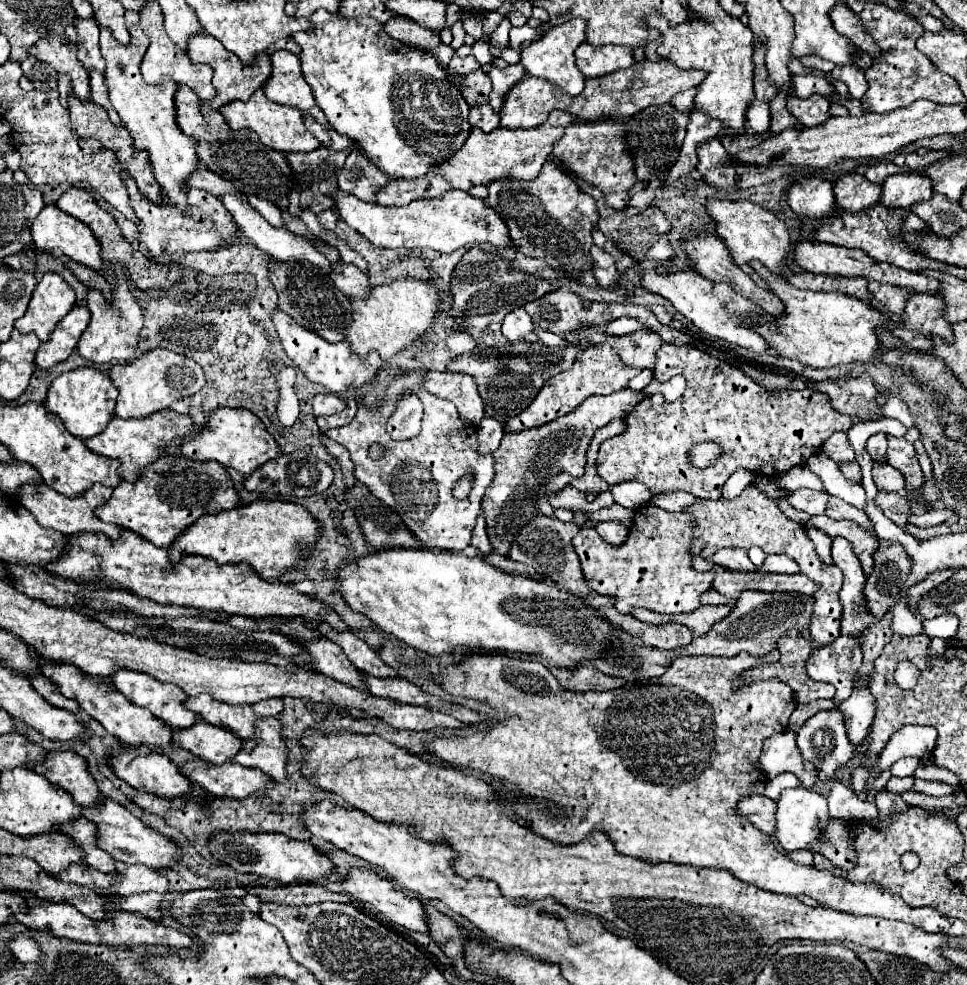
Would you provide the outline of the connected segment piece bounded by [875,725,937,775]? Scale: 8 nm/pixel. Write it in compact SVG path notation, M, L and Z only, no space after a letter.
M906 725L891 735L887 749L879 755L875 773L883 773L889 769L897 759L914 756L922 759L931 755L937 739L934 727Z

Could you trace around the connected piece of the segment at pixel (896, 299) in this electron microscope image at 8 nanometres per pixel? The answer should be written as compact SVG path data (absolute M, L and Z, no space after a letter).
M869 281L869 291L871 291L871 295L873 295L881 305L885 305L893 315L903 317L903 307L907 305L907 299L909 299L909 293L907 293L907 291L903 291L901 287L891 287L891 285L873 283L873 281Z

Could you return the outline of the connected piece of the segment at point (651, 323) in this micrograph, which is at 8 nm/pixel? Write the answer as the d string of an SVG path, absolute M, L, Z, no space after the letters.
M559 287L551 293L543 295L541 299L527 303L525 311L531 315L535 329L543 329L543 331L551 331L551 333L567 333L567 331L577 331L583 327L599 327L599 325L611 323L623 315L637 319L643 327L655 331L657 335L663 331L663 325L657 321L653 311L649 311L647 307L633 305L633 303L621 303L621 305L619 303L587 303L587 301L579 299L575 293L571 293L567 287Z

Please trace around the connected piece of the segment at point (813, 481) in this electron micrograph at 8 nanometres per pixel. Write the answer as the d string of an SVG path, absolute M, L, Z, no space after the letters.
M797 465L789 473L783 473L781 477L775 477L775 483L779 483L787 491L795 491L795 489L801 489L801 487L825 491L819 477L815 473L811 473L811 469L807 465Z

